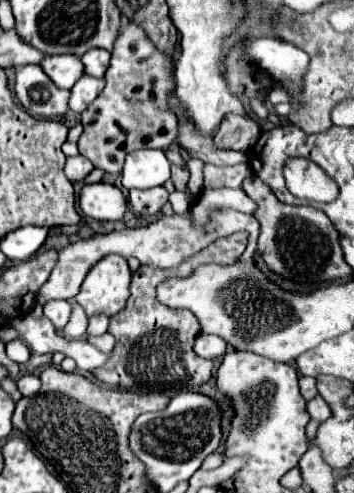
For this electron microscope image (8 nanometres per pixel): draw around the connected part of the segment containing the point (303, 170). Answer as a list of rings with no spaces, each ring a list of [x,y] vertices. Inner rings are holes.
[[[296,159],[288,161],[288,169],[284,169],[284,177],[288,181],[288,189],[308,201],[332,201],[338,193],[336,183],[322,173],[318,165],[312,165],[312,161]]]

